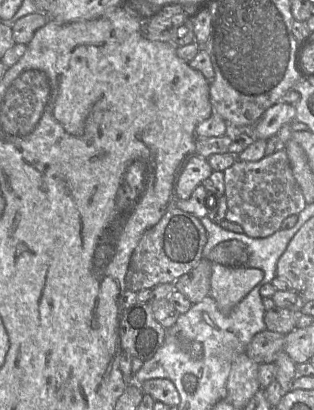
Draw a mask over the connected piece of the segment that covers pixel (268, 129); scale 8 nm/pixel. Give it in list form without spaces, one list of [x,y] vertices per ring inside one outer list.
[[[276,103],[267,109],[260,120],[253,125],[250,136],[255,140],[267,140],[276,135],[283,126],[290,125],[295,115],[295,105]]]

